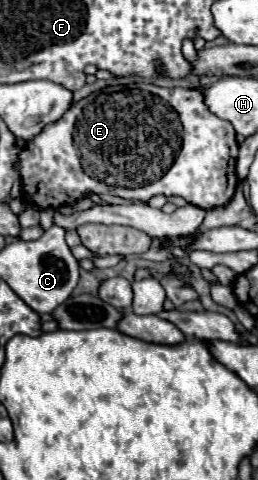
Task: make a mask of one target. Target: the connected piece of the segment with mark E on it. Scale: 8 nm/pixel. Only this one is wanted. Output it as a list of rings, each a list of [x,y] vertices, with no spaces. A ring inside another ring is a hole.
[[[113,84],[107,86],[99,92],[89,94],[87,98],[83,98],[81,102],[75,102],[69,112],[55,124],[47,126],[39,136],[35,136],[33,142],[17,142],[21,144],[21,152],[19,152],[19,172],[21,172],[21,180],[23,180],[23,190],[25,190],[25,200],[33,202],[39,208],[59,208],[59,206],[67,206],[73,204],[75,200],[83,198],[85,192],[95,192],[95,194],[113,194],[113,196],[121,196],[133,202],[147,202],[151,196],[181,196],[185,198],[189,204],[199,206],[203,210],[211,210],[215,206],[227,206],[227,202],[233,198],[235,188],[237,188],[237,174],[235,174],[235,160],[237,160],[237,138],[235,138],[235,130],[227,120],[217,118],[215,114],[211,114],[207,110],[207,106],[203,102],[199,102],[199,92],[195,90],[183,90],[183,88],[159,88],[153,84],[129,84],[129,86],[121,86],[121,84]],[[141,174],[163,174],[161,178],[157,178],[155,182],[143,184],[141,186]]]

